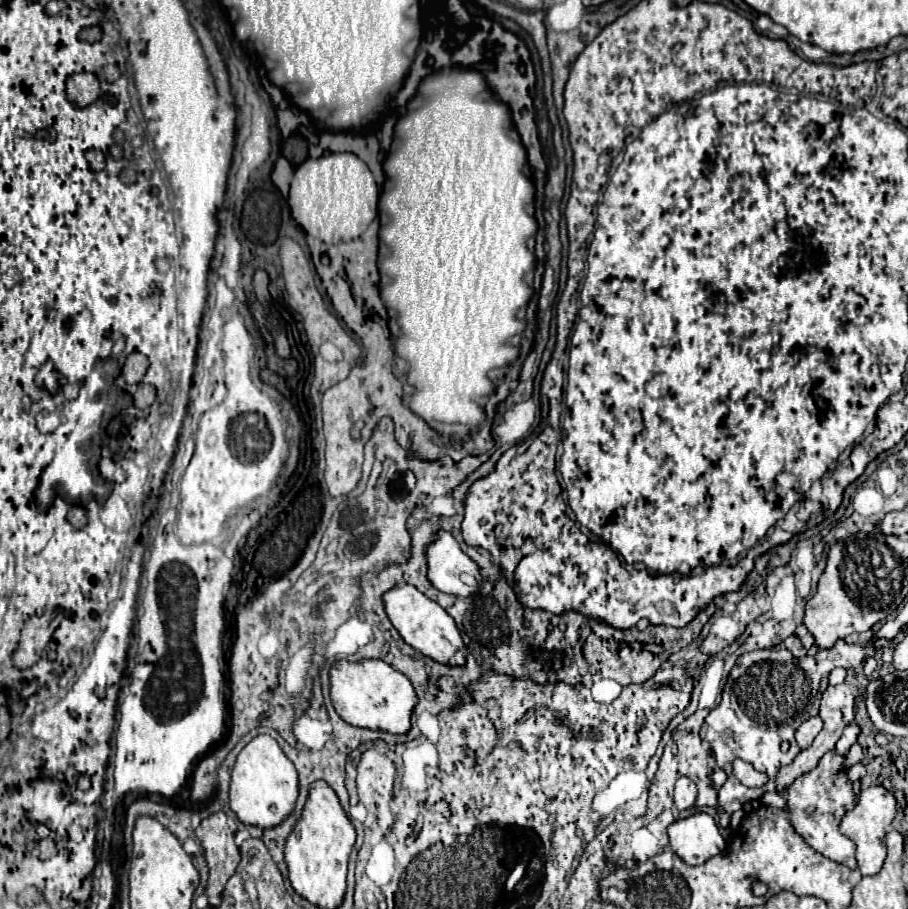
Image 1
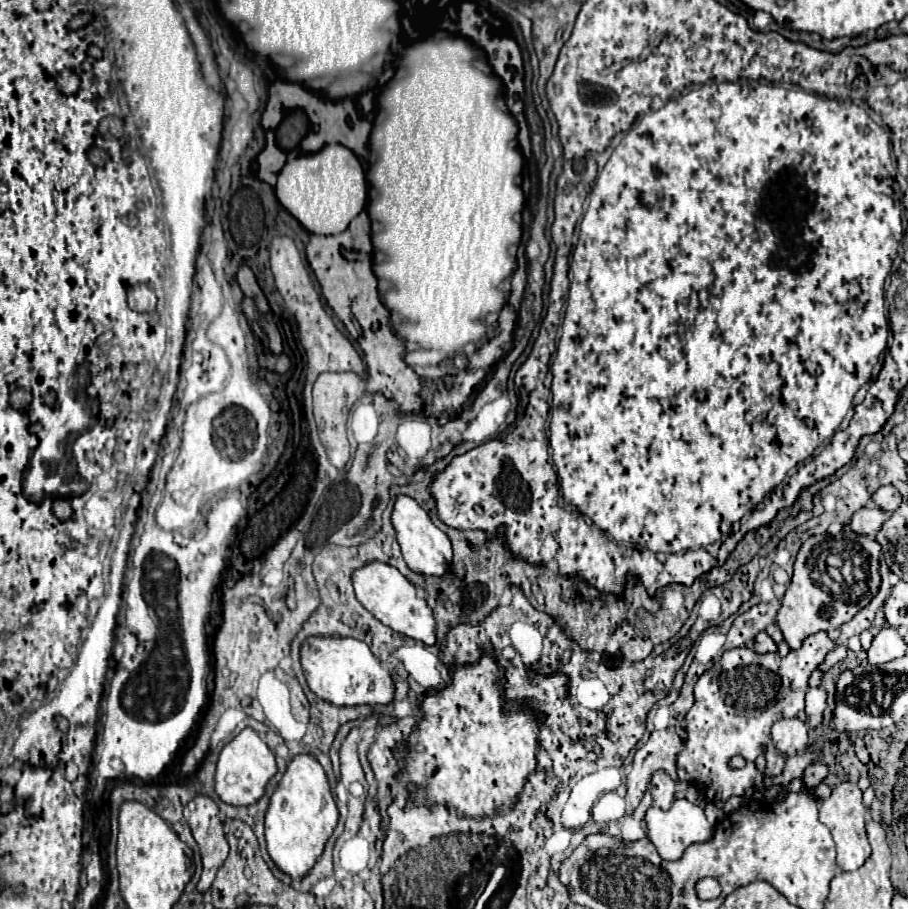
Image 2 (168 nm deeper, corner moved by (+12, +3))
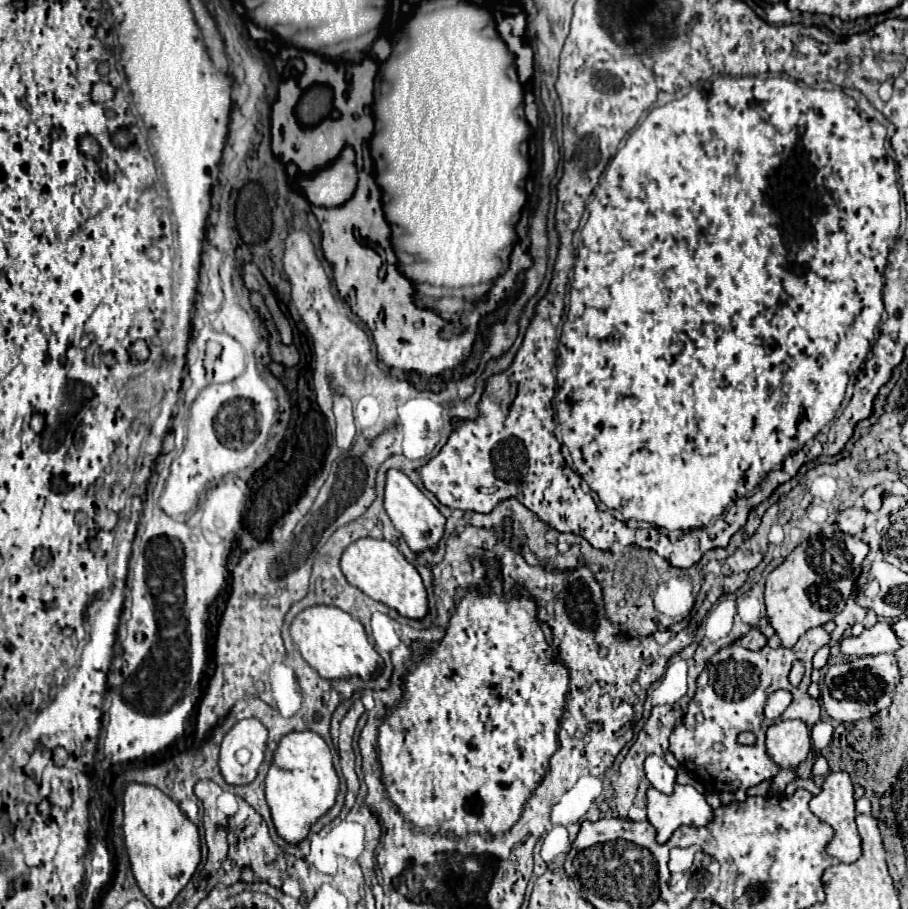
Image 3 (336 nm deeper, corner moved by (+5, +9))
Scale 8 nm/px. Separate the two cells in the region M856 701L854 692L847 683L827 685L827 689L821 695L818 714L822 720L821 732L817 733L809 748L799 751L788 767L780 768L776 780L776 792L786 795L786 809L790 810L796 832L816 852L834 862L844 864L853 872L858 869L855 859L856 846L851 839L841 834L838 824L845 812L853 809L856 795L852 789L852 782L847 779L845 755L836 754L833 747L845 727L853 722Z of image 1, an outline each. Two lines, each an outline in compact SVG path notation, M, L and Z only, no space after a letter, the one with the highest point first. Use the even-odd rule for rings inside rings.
M847 683L837 684L836 686L827 685L827 689L821 695L820 712L818 714L822 720L822 730L817 733L817 737L810 744L809 748L800 750L795 760L791 764L788 764L788 767L780 768L776 780L777 793L781 793L781 795L785 794L786 789L788 789L797 777L801 777L806 772L810 772L810 769L817 766L818 760L821 760L824 754L833 751L833 747L841 734L843 734L845 727L853 722L856 701L854 692L852 692L852 688Z
M835 751L824 754L815 768L797 777L786 789L786 809L790 810L796 832L805 839L808 846L855 872L858 869L855 843L847 836L843 836L838 827L841 817L856 804L856 795L852 789L852 782L847 779L844 760L845 755L836 754Z

